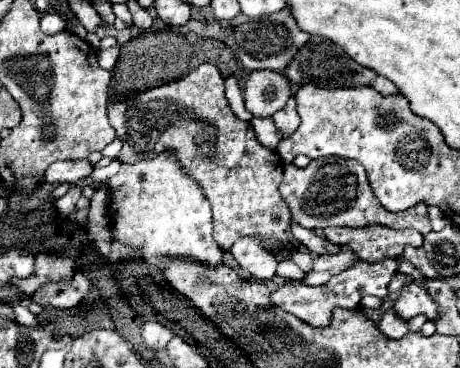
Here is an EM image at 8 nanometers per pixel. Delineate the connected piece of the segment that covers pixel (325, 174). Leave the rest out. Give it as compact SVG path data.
M318 158L306 168L296 168L294 164L284 164L284 178L280 182L280 196L292 212L292 222L306 226L310 230L328 226L372 226L382 224L394 230L416 228L420 234L428 234L430 218L424 204L416 204L404 212L388 212L370 190L368 178L360 162L348 158Z

